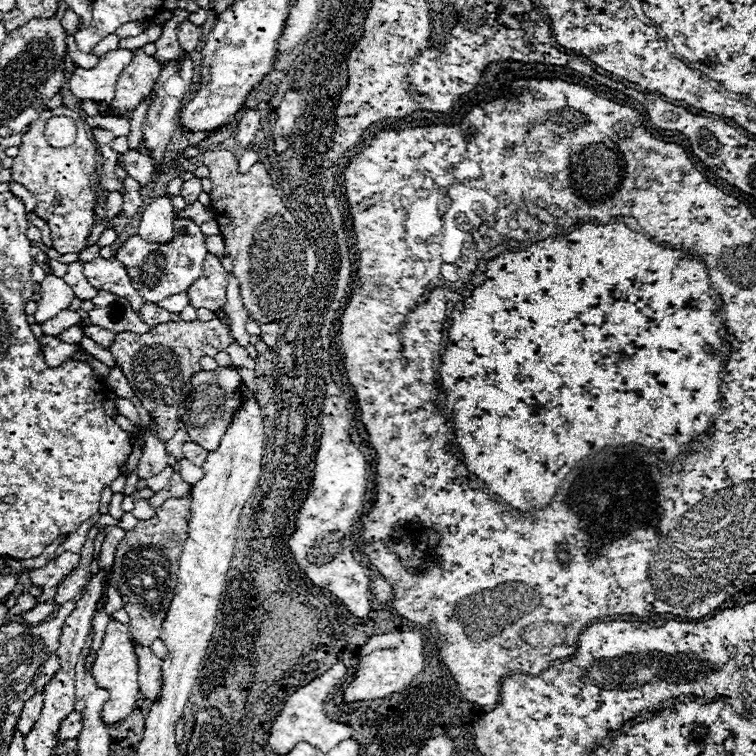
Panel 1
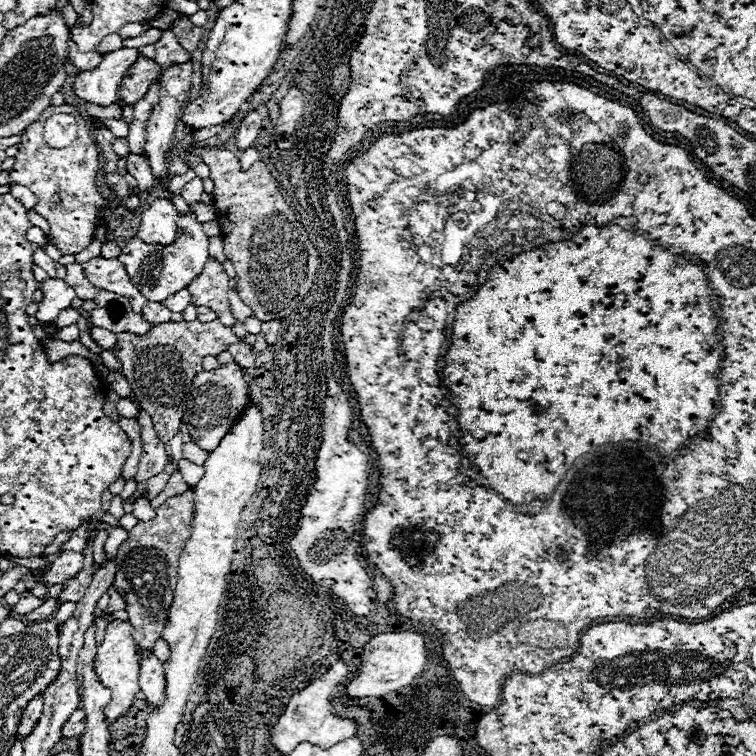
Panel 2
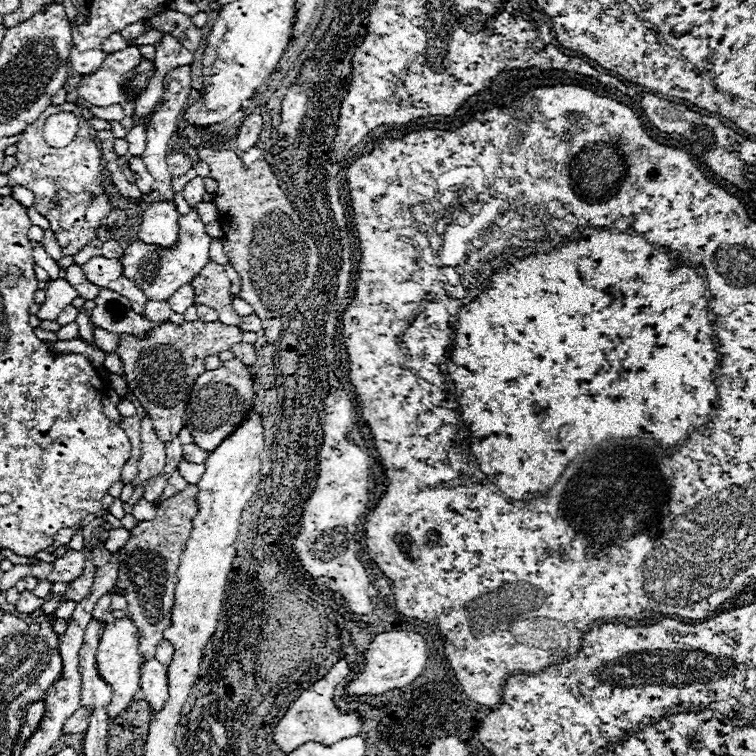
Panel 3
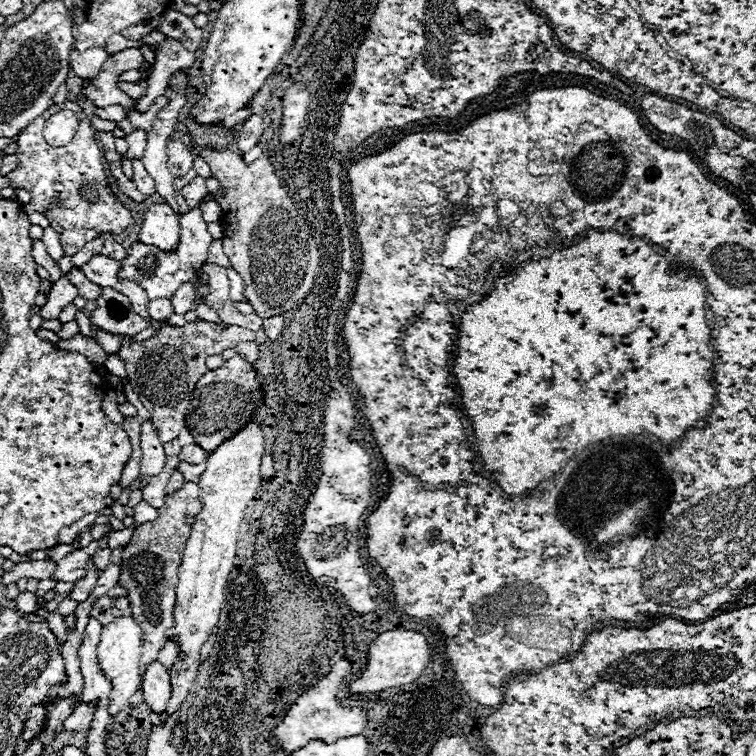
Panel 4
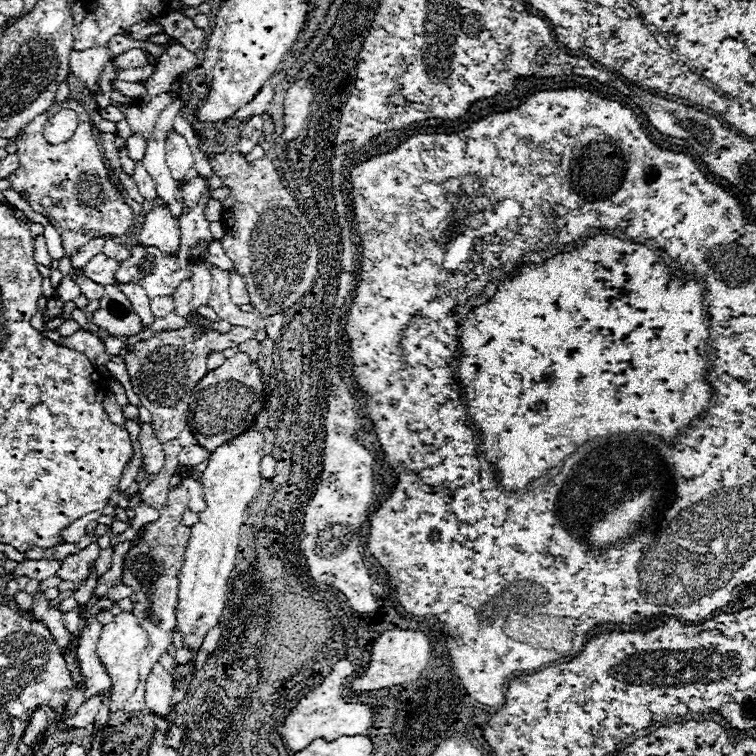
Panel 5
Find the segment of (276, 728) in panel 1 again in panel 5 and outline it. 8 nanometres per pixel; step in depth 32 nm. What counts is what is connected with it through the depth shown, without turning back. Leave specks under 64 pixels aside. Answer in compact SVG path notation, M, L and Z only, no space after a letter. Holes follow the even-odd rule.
M346 658L336 662L332 672L322 680L322 684L318 688L310 690L308 696L304 696L298 702L298 706L290 712L286 722L278 728L286 748L290 752L298 752L302 748L308 748L312 744L312 740L316 740L316 738L336 740L338 736L356 736L356 734L364 734L366 730L372 728L374 718L376 718L374 708L370 704L362 704L362 702L348 704L340 696L340 688L346 684L348 676L352 676L352 674L354 674L354 664L352 662L348 662Z

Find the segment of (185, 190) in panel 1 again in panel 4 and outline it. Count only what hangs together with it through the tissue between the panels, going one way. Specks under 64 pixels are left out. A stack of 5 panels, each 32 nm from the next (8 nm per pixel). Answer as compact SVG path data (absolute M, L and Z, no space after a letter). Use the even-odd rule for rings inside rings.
M196 176L194 180L190 180L182 190L180 190L180 194L184 196L184 200L186 200L186 204L190 206L190 208L194 208L194 206L198 206L200 204L200 200L208 194L208 190L206 190L206 182L204 182L204 178L200 178L200 176Z

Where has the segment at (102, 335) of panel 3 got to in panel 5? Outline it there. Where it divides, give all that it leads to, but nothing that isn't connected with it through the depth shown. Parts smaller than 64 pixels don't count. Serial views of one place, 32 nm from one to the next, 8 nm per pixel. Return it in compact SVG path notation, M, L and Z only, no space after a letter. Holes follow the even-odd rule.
M104 334L102 340L104 340L104 346L106 346L108 354L120 354L122 348L124 348L124 340L122 338L114 338L114 336L106 336Z

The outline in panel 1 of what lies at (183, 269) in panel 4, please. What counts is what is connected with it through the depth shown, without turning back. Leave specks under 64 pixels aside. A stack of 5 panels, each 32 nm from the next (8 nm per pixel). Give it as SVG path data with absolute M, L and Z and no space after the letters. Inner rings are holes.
M178 218L174 226L176 226L176 236L168 244L152 244L144 242L140 236L132 236L116 254L116 258L126 266L126 272L134 282L134 288L138 288L138 292L148 302L160 302L172 294L188 290L188 286L202 274L202 266L208 254L206 234L202 234L200 226L190 218Z

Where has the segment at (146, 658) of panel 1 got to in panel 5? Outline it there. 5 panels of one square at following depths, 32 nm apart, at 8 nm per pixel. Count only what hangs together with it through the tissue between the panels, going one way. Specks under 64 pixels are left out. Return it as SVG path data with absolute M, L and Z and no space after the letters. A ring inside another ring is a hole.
M156 664L146 682L146 698L144 698L146 708L158 718L168 718L172 712L172 696L174 696L172 676L168 670Z

